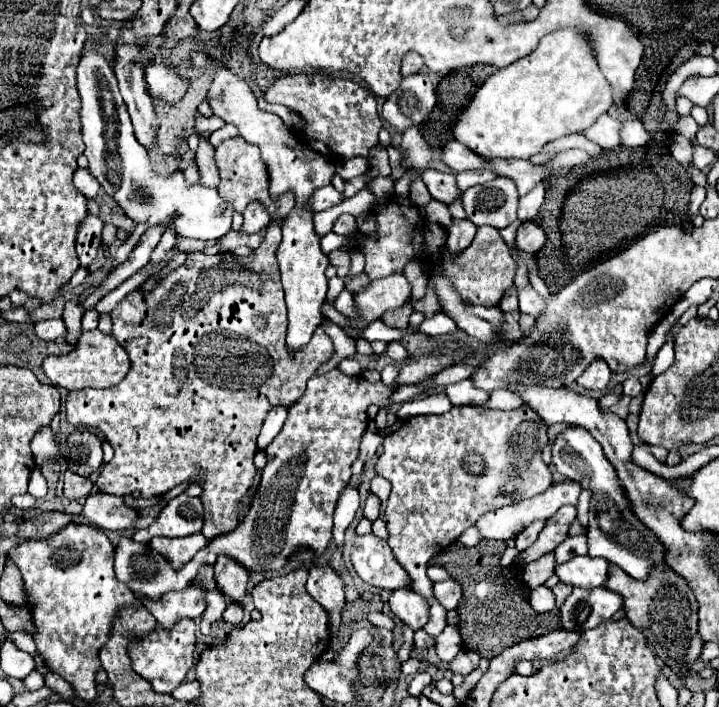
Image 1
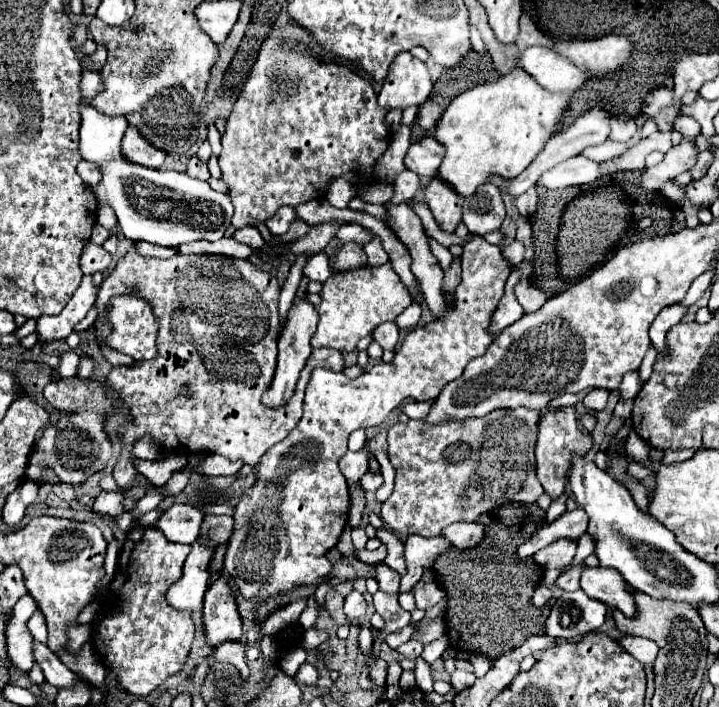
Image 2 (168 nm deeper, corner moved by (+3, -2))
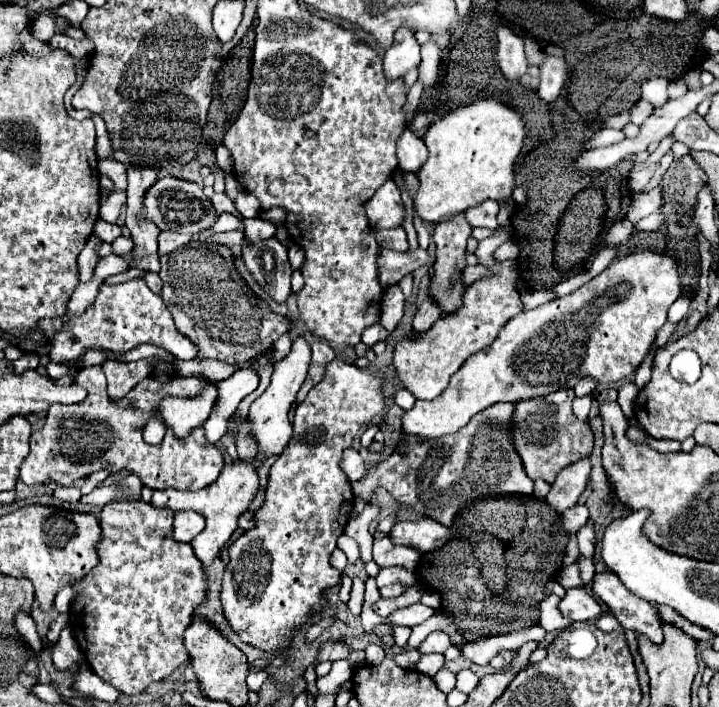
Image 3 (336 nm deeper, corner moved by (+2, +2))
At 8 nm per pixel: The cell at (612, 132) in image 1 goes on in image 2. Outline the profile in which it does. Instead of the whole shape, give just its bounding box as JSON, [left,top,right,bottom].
[609,114,637,141]

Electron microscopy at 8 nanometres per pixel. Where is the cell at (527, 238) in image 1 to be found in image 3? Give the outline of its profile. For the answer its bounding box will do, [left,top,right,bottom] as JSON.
[494,241,520,261]

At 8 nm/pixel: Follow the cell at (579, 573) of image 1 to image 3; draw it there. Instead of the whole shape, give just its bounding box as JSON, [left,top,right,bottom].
[592,571,662,645]

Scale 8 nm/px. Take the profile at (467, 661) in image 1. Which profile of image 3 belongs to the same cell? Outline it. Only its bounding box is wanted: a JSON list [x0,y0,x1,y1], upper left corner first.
[490,651,516,671]

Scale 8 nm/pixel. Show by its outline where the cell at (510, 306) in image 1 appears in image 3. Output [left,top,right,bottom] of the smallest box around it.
[414,97,524,223]

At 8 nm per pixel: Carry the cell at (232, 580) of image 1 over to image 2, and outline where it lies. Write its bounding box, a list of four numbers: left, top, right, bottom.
[203,573,243,645]

